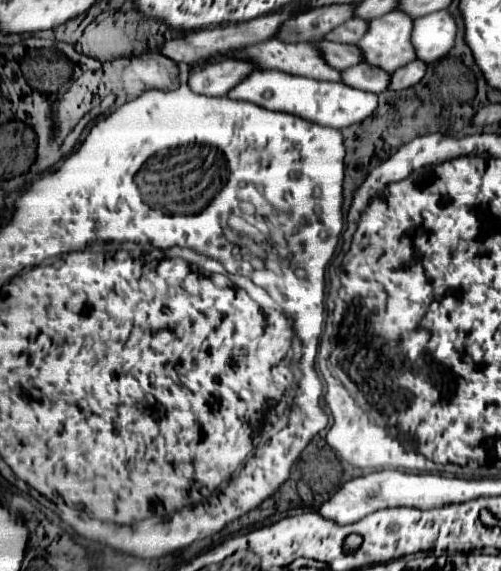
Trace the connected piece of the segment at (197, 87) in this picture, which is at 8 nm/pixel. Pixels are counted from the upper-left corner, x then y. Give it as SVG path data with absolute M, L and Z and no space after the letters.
M220 60L202 70L196 70L188 78L188 86L196 94L208 96L224 96L232 90L240 80L244 80L254 70L252 64L242 60Z

